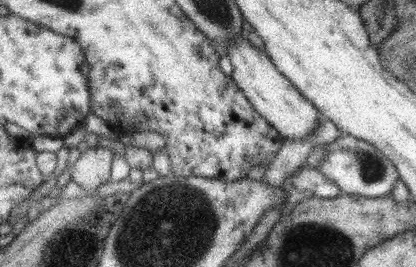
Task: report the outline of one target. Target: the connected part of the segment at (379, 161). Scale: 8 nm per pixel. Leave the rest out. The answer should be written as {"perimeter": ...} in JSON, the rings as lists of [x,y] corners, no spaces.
{"perimeter":[[[340,134],[334,142],[324,144],[321,158],[314,168],[326,179],[332,181],[344,195],[358,195],[366,198],[378,198],[390,195],[394,182],[399,179],[394,165],[379,150],[371,144],[358,140],[350,134]]]}

